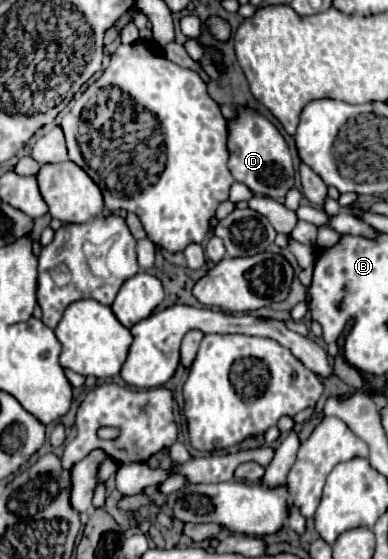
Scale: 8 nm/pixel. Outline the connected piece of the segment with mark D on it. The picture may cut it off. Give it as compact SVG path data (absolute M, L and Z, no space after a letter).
M251 108L243 112L237 110L237 118L227 122L229 130L229 170L237 182L243 182L255 194L269 196L273 200L283 200L285 194L293 188L295 182L295 168L289 154L289 148L279 134L279 130L257 114Z

